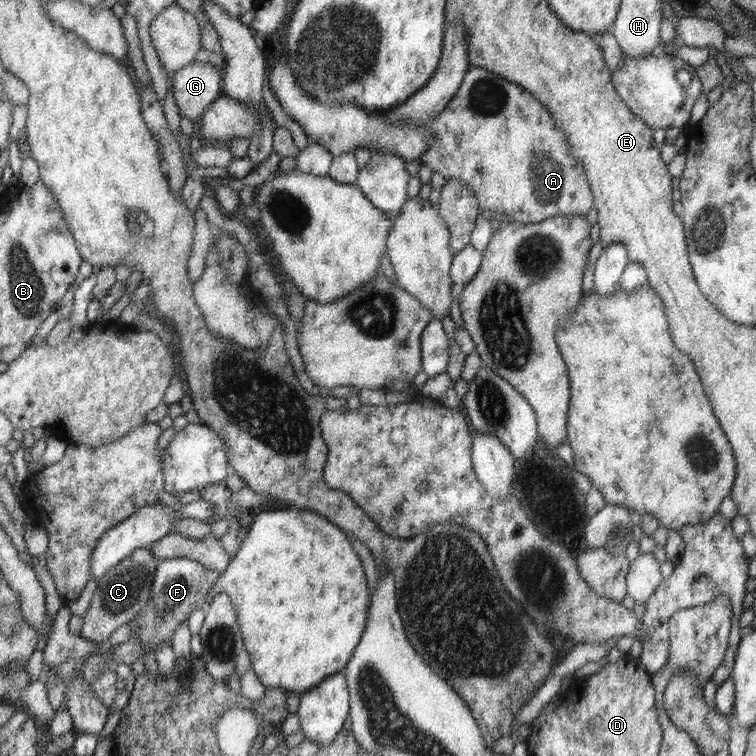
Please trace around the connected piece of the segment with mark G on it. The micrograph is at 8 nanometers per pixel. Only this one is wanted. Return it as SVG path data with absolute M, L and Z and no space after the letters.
M194 60L172 78L172 93L179 114L196 122L211 102L223 96L220 69L208 62Z

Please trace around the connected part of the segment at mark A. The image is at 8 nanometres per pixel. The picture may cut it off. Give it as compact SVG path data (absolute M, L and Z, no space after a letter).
M471 67L454 100L428 126L434 142L419 160L446 180L456 179L476 190L482 210L536 224L558 216L585 216L595 206L594 192L580 160L568 143L567 132L556 123L539 99L501 75Z

